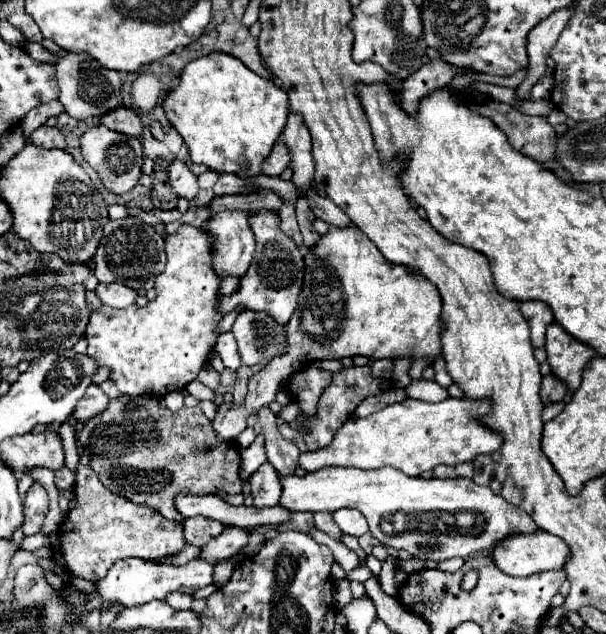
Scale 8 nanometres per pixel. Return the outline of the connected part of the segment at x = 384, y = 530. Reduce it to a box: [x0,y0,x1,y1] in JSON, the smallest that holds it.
[279,467,539,561]

